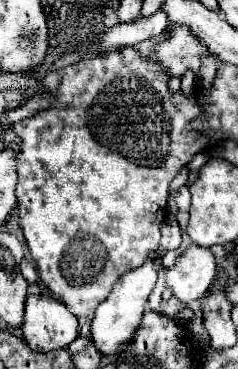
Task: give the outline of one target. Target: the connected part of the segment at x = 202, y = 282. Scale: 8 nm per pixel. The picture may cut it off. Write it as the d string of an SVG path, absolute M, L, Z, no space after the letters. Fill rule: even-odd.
M189 245L173 269L167 269L167 287L185 303L199 301L217 275L217 263L209 249Z

